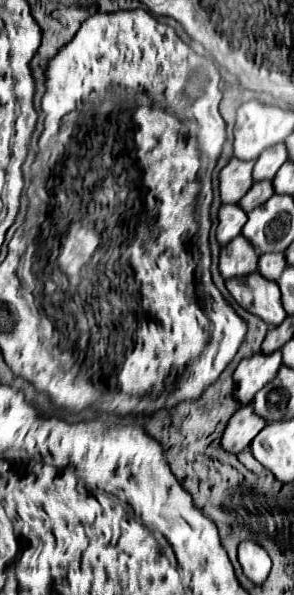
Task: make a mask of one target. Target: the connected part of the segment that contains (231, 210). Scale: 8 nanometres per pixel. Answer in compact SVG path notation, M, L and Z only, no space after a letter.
M221 205L217 217L219 217L217 241L223 247L241 233L241 229L247 221L247 215L245 215L245 211L241 211L239 205Z

